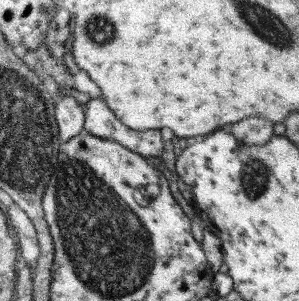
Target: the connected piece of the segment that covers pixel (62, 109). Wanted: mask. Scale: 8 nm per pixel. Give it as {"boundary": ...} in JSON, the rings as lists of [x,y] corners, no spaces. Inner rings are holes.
{"boundary":[[[62,97],[62,101],[56,103],[54,116],[60,142],[66,142],[83,132],[83,114],[73,97]]]}

